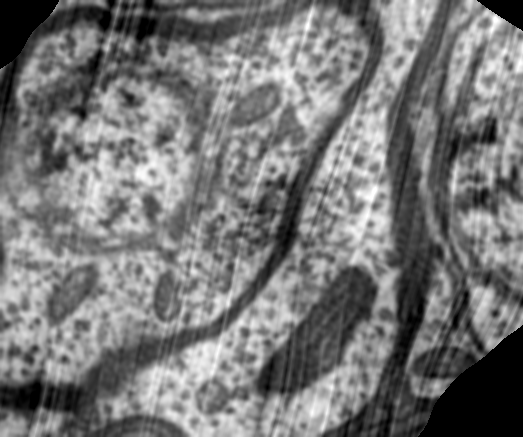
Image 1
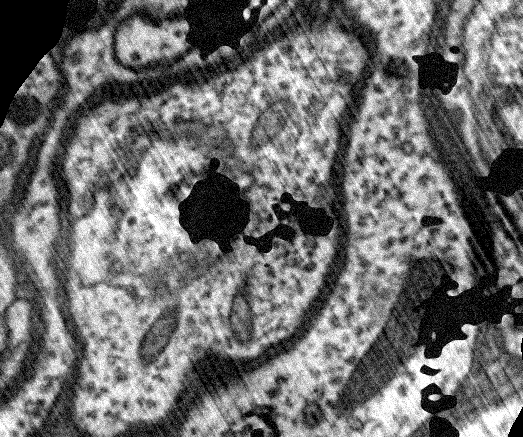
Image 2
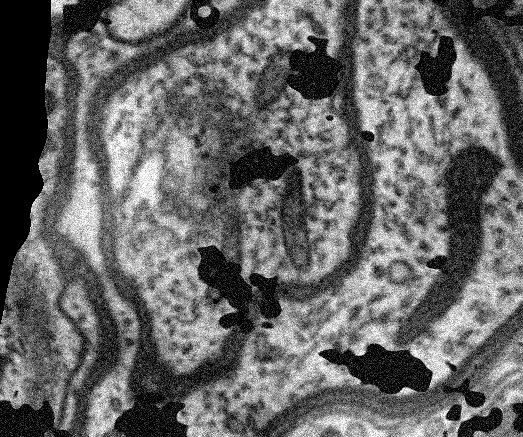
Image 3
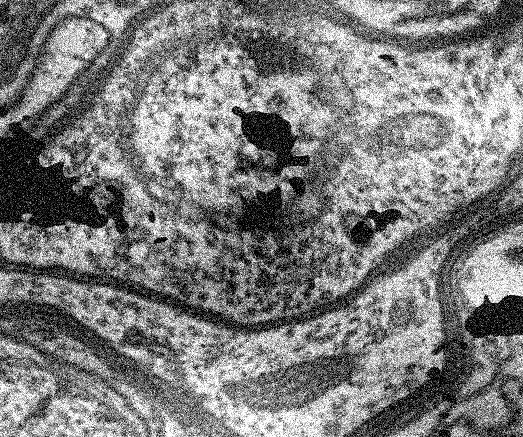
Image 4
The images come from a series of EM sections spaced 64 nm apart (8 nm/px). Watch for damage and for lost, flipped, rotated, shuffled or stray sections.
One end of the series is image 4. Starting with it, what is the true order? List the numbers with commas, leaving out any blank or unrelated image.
4, 1, 2, 3

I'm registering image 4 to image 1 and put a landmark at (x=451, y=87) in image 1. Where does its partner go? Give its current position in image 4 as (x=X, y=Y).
(x=13, y=356)

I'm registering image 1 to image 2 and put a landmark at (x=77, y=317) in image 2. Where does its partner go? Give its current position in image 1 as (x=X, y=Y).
(x=10, y=231)

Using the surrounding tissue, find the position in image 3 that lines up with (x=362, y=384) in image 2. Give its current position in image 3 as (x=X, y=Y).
(x=438, y=296)

